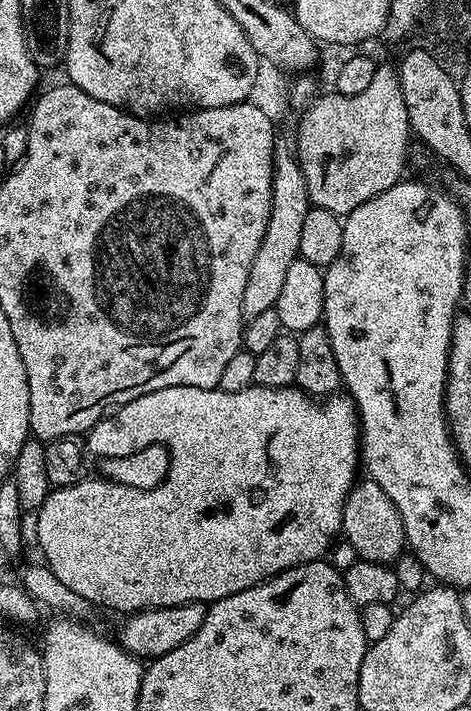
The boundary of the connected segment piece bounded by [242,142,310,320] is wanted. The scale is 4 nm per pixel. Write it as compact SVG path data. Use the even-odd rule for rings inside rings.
M277 143L272 171L270 222L266 222L266 234L262 234L262 246L258 246L258 254L254 254L254 263L250 265L250 274L246 278L246 291L242 294L242 314L245 320L262 314L262 310L276 307L278 293L286 283L286 273L290 271L290 265L300 259L302 225L309 207L306 178L293 145Z

